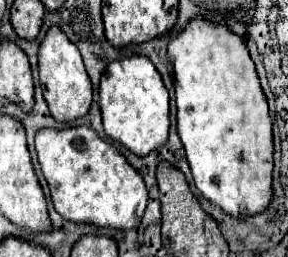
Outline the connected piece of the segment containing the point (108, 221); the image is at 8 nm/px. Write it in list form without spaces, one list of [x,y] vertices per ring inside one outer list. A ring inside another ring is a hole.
[[[40,129],[36,133],[36,151],[52,191],[52,205],[64,219],[118,229],[136,227],[142,219],[148,201],[142,175],[114,145],[100,139],[94,129]]]

